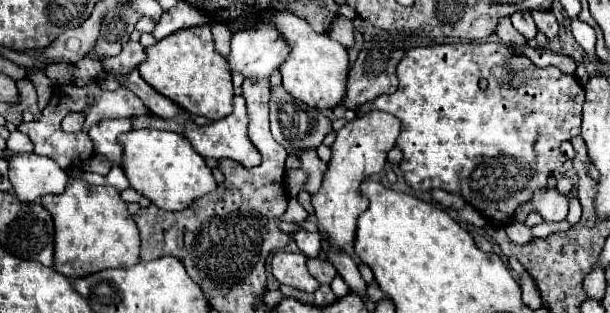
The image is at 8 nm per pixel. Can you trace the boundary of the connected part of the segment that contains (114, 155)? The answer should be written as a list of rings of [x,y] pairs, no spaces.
[[[101,120],[99,124],[91,126],[89,138],[93,140],[93,148],[99,156],[121,166],[123,146],[119,144],[119,136],[129,130],[131,130],[131,120]]]

